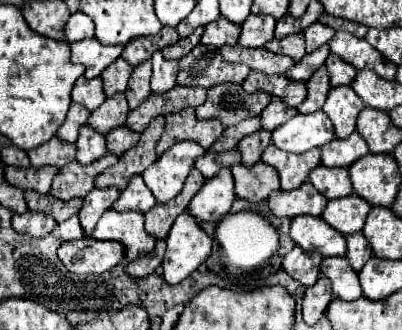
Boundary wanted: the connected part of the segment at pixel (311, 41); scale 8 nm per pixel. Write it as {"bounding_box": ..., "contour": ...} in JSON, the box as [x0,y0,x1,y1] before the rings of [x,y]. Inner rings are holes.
{"bounding_box":[303,21,335,53],"contour":[[[317,21],[317,23],[309,25],[309,27],[303,31],[303,35],[305,35],[305,41],[307,41],[307,53],[311,53],[313,49],[325,45],[325,43],[335,35],[335,31],[333,31],[331,27],[327,27],[327,25],[323,25],[323,23]]]}

